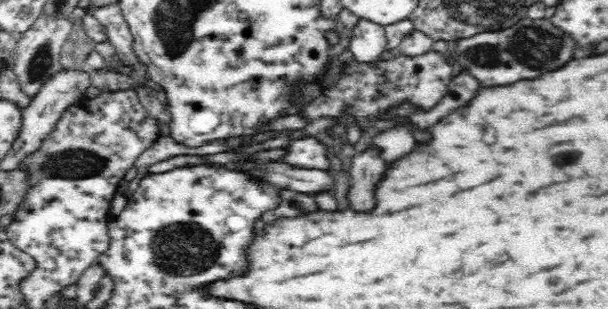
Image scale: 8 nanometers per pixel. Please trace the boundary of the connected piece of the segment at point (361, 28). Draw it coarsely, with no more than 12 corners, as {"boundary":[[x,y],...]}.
{"boundary":[[363,18],[350,30],[357,62],[377,60],[387,44],[384,26]]}

